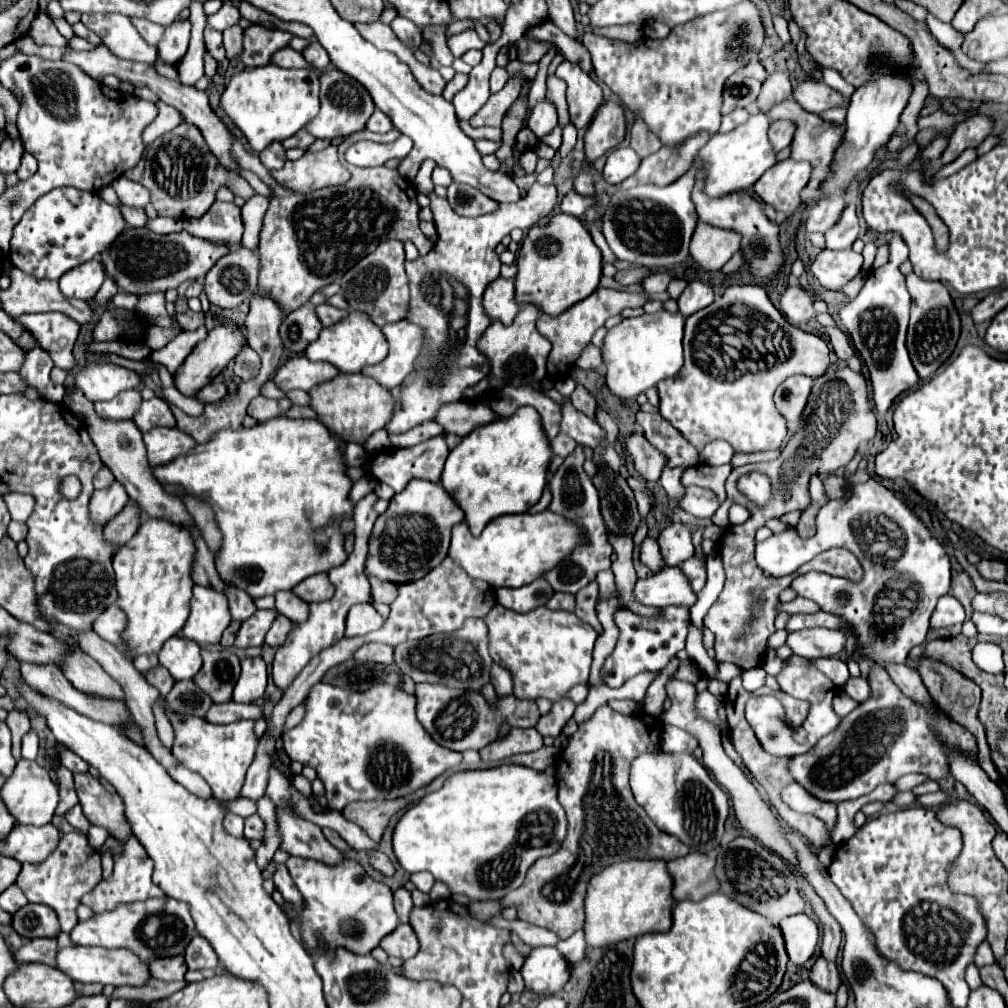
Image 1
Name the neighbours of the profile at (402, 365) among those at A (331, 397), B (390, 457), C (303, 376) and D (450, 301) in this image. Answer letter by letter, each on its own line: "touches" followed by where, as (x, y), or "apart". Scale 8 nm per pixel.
A: touches (377, 381)
B: apart
C: apart
D: touches (424, 343)

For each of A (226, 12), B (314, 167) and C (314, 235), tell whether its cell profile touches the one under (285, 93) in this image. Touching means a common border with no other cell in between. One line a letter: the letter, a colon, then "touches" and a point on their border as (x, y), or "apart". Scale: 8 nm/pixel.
A: apart
B: apart
C: touches (249, 149)

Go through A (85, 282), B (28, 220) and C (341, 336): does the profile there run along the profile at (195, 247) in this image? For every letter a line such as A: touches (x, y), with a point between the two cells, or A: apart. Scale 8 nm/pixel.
A: touches (101, 267)
B: touches (111, 242)
C: apart

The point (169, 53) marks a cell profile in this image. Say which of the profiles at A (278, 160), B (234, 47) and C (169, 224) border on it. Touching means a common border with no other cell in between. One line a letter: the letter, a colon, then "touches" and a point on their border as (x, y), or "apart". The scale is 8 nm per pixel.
A: apart
B: apart
C: apart

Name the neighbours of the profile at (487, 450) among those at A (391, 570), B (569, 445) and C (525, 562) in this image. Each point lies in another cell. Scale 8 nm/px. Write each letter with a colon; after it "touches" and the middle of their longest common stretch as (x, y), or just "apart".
A: touches (454, 499)
B: touches (551, 447)
C: touches (490, 521)

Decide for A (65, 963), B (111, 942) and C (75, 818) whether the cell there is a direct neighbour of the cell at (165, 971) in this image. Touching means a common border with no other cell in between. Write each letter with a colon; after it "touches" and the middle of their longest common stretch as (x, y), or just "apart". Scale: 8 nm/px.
A: touches (149, 970)
B: touches (166, 957)
C: apart

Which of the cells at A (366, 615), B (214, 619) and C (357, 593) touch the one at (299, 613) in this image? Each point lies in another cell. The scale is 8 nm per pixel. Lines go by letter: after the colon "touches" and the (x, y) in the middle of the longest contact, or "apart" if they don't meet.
A: apart
B: apart
C: touches (307, 616)

